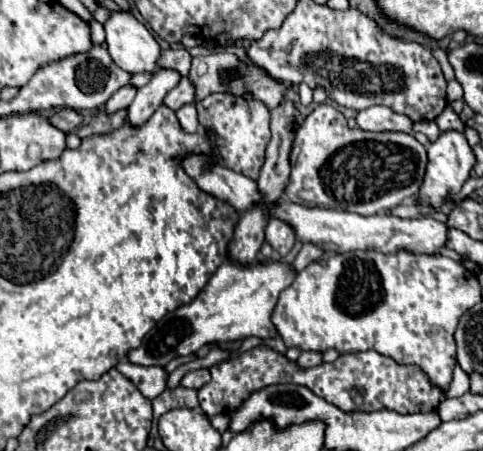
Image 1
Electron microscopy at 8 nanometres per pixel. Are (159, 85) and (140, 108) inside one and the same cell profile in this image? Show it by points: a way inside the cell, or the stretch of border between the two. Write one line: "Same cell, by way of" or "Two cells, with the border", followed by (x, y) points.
Same cell, by way of (149, 96)

